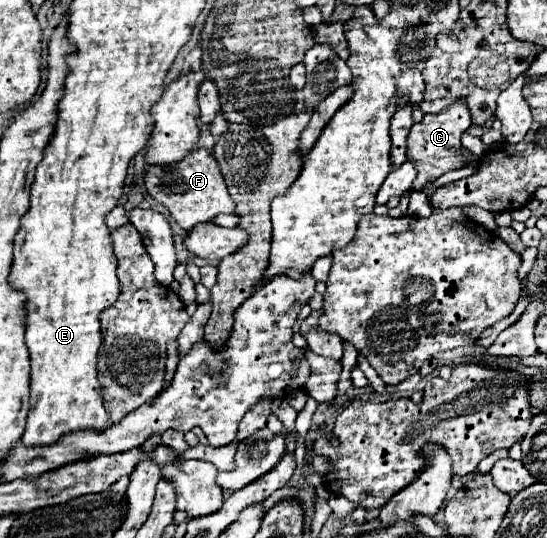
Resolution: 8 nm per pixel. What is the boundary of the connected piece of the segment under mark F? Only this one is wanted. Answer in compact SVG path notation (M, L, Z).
M204 148L190 152L184 160L176 164L152 166L144 176L144 184L148 194L160 204L164 204L174 216L174 220L188 232L200 222L214 220L218 214L234 214L234 202L226 190L220 168L214 156Z

